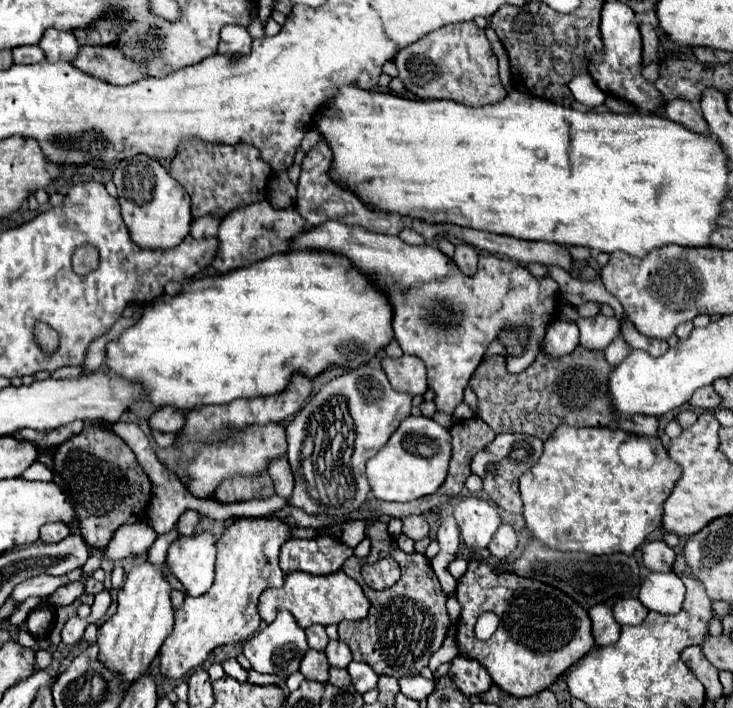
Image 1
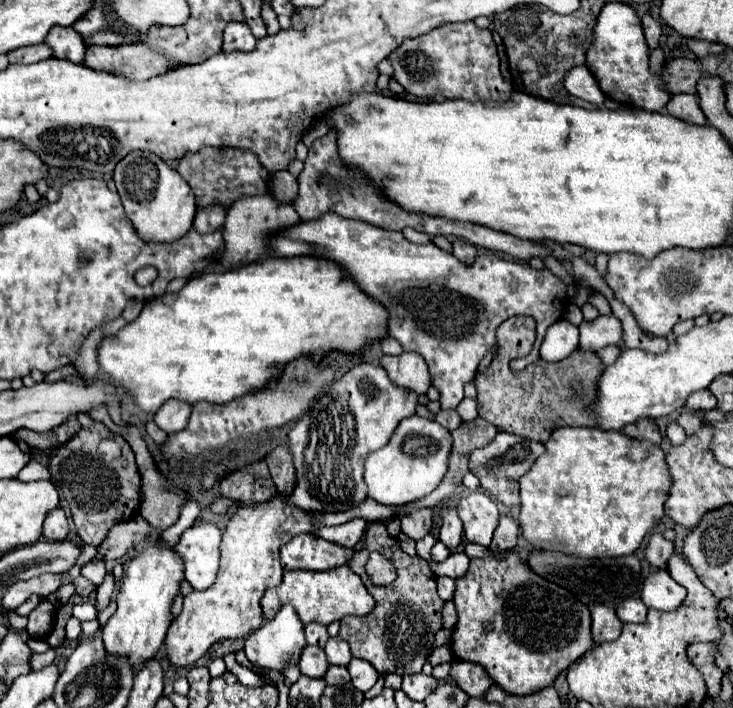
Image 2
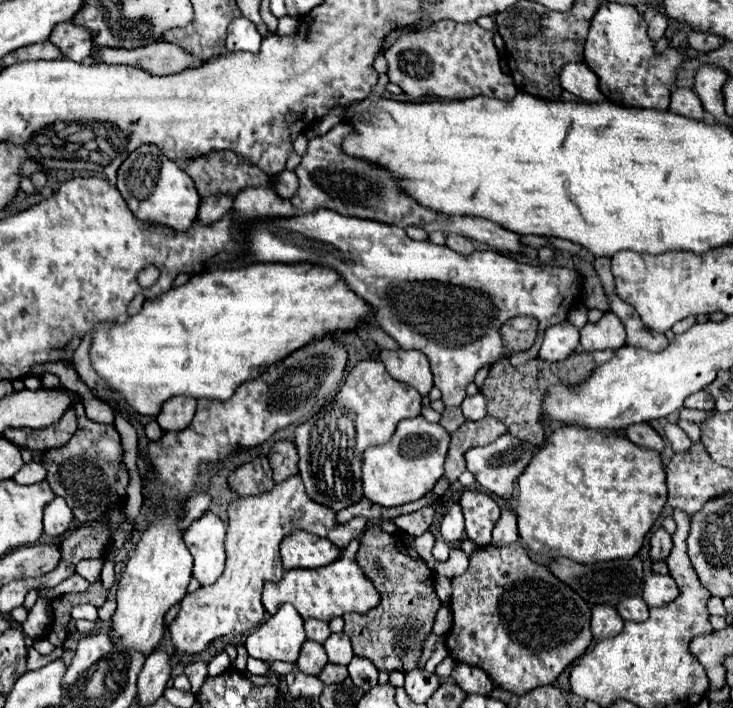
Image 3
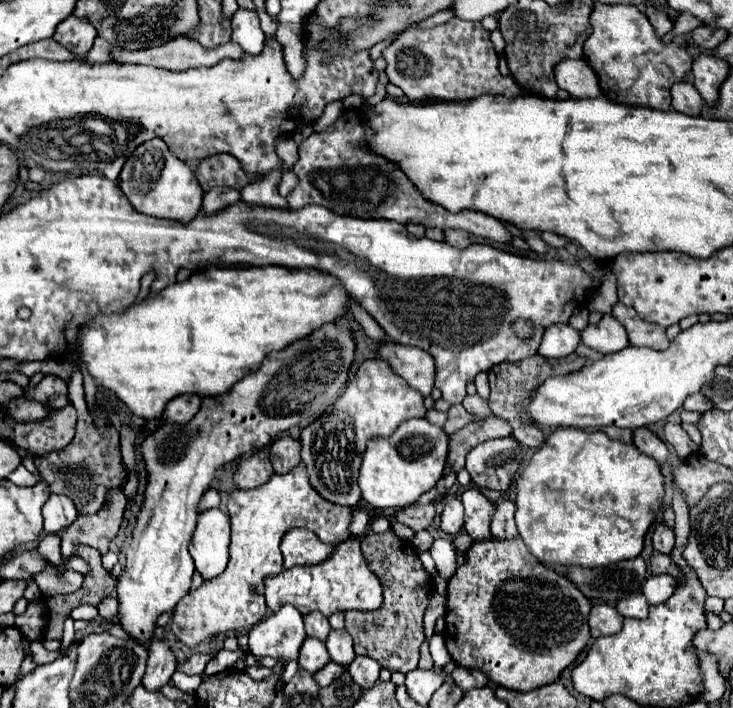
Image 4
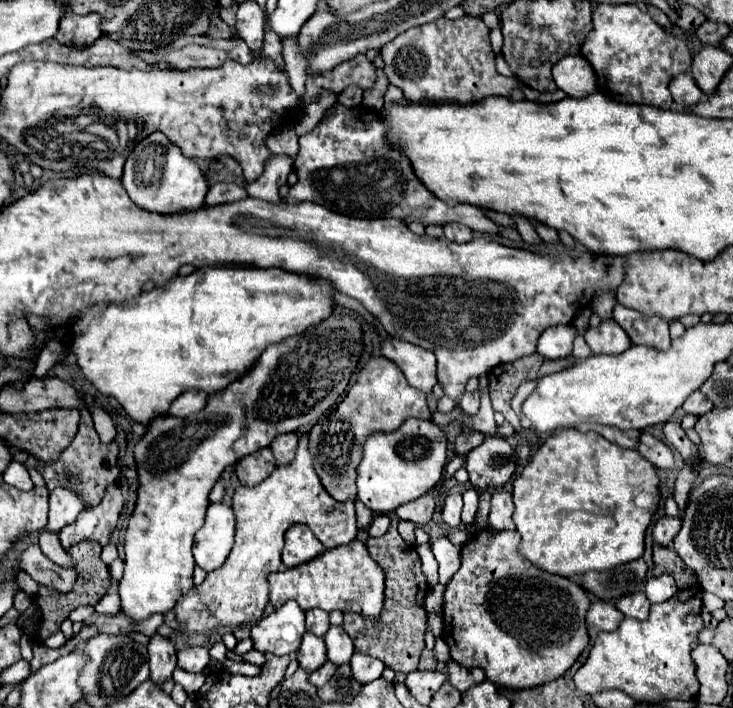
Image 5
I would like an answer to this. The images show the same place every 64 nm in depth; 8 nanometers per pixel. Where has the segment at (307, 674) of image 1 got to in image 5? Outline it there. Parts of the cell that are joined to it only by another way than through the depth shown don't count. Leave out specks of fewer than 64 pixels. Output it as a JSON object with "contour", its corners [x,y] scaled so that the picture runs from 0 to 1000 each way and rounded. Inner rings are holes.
{"contour":[[[423,893],[415,895],[415,904],[404,921],[404,929],[409,935],[409,941],[417,946],[417,949],[428,949],[434,946],[447,929],[445,929],[445,910],[439,901],[434,898],[426,898]]]}

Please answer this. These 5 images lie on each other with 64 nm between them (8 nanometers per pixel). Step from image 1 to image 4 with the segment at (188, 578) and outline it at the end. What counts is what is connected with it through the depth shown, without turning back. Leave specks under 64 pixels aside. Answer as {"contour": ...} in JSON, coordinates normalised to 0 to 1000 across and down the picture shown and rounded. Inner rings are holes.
{"contour":[[[297,718],[276,723],[259,763],[259,782],[265,788],[267,808],[278,819],[289,819],[306,808],[311,797],[311,763],[311,726],[300,723]]]}

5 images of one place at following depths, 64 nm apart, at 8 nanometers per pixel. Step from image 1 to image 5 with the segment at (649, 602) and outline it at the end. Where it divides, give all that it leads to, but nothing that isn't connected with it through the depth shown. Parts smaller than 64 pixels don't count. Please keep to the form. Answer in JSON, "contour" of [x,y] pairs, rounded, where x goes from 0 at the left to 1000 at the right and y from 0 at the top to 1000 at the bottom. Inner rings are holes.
{"contour":[[[906,811],[906,814],[898,814],[898,816],[887,816],[881,822],[881,833],[879,836],[881,836],[884,847],[889,853],[895,853],[895,850],[914,847],[925,836],[925,831],[922,831],[922,822],[917,819],[917,814]]]}

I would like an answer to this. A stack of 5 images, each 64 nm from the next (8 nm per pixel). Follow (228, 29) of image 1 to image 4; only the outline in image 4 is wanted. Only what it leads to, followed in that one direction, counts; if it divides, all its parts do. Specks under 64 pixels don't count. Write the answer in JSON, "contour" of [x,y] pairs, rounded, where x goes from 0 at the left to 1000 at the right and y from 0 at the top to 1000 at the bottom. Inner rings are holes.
{"contour":[[[325,14],[317,23],[317,59],[325,62],[338,76],[352,76],[360,68],[360,45],[355,42],[355,28],[349,17]]]}

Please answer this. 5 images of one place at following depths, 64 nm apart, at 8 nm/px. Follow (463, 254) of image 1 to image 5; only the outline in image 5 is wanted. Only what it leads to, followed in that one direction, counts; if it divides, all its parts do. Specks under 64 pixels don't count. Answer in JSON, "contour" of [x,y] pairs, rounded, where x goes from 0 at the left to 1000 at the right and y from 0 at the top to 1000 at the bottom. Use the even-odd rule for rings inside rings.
{"contour":[[[608,316],[606,319],[606,336],[614,339],[614,342],[633,345],[633,342],[644,339],[644,325],[633,322],[630,316]]]}

